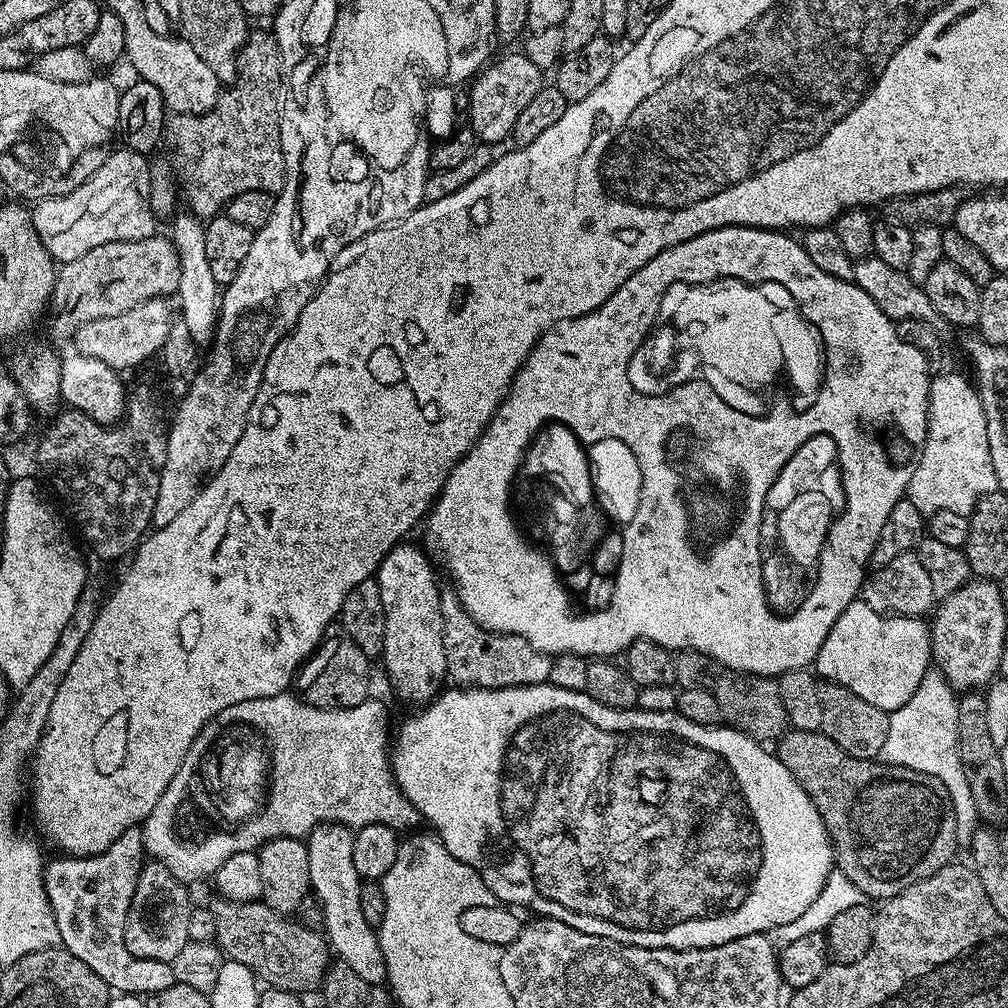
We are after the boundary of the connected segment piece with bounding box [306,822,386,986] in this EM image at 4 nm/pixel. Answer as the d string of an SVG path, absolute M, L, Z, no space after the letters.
M323 823L309 832L306 837L308 846L308 865L310 866L310 888L314 893L314 900L320 903L320 912L324 915L323 935L330 945L331 951L338 955L339 963L344 964L358 978L362 978L369 986L380 986L385 983L384 959L380 957L380 938L375 927L367 924L363 918L362 906L359 902L360 885L362 883L358 870L354 870L354 842L353 829L343 824Z

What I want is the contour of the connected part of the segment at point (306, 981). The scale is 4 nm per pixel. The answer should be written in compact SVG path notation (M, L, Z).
M216 898L210 904L214 914L215 943L228 960L242 963L255 973L265 985L287 992L305 994L321 987L324 973L330 967L330 948L325 937L312 928L295 924L295 919L273 912L272 907L260 900L239 904L233 900Z

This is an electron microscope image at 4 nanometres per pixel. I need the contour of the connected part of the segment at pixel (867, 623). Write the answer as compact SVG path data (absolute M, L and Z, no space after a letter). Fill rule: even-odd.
M857 598L852 601L842 614L838 614L838 622L830 626L830 634L826 634L826 642L822 642L822 650L818 650L814 661L814 672L821 681L846 686L862 702L870 702L870 706L878 706L886 713L892 713L906 702L910 702L914 690L918 690L918 682L922 682L922 674L933 663L931 635L916 632L917 621L911 616L883 616L878 610L870 610L870 606Z

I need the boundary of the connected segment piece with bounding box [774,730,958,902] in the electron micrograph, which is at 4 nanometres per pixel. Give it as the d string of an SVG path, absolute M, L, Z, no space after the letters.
M785 731L784 735L780 737L778 743L775 745L774 752L775 755L780 757L782 766L786 766L786 770L790 770L793 778L800 783L802 790L806 790L808 795L816 801L818 814L824 819L828 836L832 840L835 867L844 874L846 878L850 878L850 882L854 882L854 886L858 886L858 890L862 890L865 897L872 899L873 896L876 902L883 902L890 896L896 896L900 892L905 892L907 888L914 886L914 882L922 882L922 878L930 878L934 874L938 874L938 870L942 870L942 866L953 863L955 856L952 855L958 851L954 810L950 802L950 794L946 794L946 786L942 786L942 782L938 782L938 778L934 778L930 774L915 772L909 768L895 768L889 764L881 764L879 759L876 758L870 760L854 758L850 754L846 754L846 750L842 750L842 746L838 746L838 742L831 740L830 737L822 731Z

